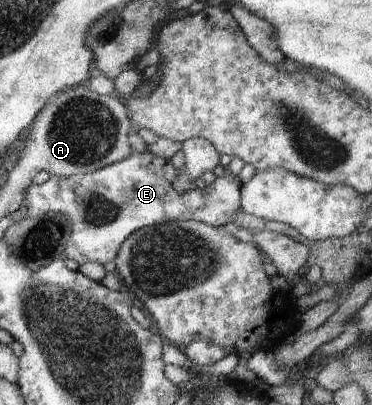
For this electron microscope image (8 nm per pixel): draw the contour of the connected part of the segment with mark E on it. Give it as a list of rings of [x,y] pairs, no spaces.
[[[144,152],[127,157],[125,160],[109,165],[91,174],[78,174],[70,177],[50,176],[41,185],[35,185],[23,192],[24,206],[28,207],[25,218],[37,218],[50,212],[62,212],[71,219],[72,230],[64,258],[74,259],[76,263],[96,262],[106,265],[117,256],[121,245],[126,238],[137,229],[156,225],[170,220],[193,220],[207,223],[213,226],[233,227],[233,217],[242,211],[240,207],[241,181],[238,174],[229,172],[228,166],[224,166],[222,177],[216,178],[208,185],[199,185],[195,189],[178,193],[174,190],[174,181],[182,170],[176,168],[170,160],[163,161],[152,152]]]

